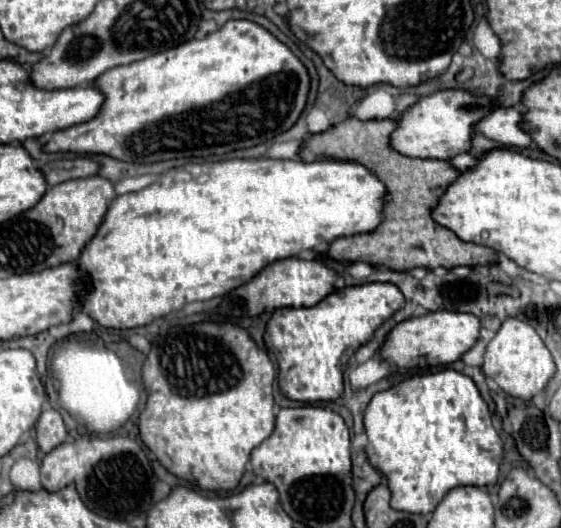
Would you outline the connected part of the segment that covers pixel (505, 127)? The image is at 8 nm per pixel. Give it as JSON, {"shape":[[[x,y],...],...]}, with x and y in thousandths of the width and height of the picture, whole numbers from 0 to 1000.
{"shape":[[[882,205],[865,223],[847,231],[843,242],[897,277],[936,280],[947,273],[947,261],[936,246],[925,242],[925,231],[929,216],[918,205]]]}

